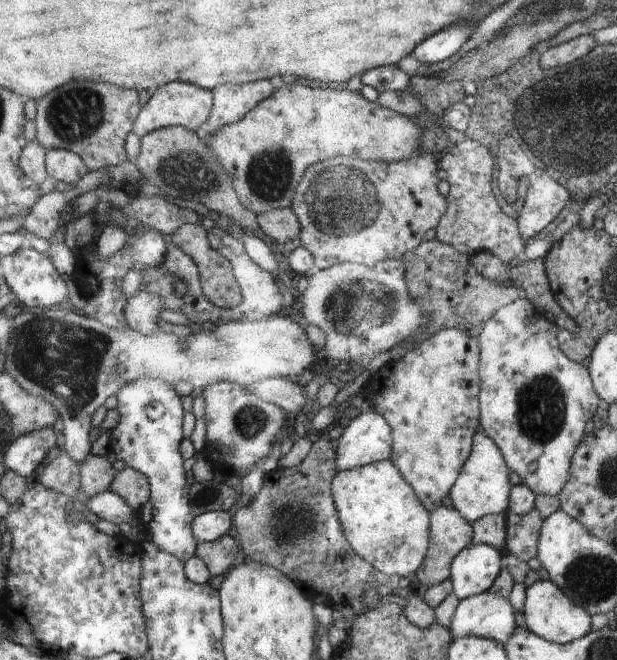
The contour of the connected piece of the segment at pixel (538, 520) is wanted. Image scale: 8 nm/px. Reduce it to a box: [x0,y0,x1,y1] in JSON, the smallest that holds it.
[505,506,544,562]

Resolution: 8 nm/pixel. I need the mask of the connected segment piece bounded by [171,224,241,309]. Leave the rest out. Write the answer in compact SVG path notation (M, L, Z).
M183 224L171 235L171 242L197 264L198 280L203 296L208 301L223 309L233 309L240 304L241 288L235 279L231 262L213 249L209 243L208 231L201 224Z

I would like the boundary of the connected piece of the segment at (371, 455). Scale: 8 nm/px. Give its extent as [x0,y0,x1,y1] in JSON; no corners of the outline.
[338,410,393,471]

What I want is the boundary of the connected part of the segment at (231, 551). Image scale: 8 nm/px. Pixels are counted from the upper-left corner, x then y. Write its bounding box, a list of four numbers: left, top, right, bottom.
[197,536,240,576]

